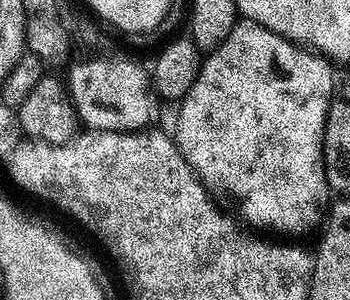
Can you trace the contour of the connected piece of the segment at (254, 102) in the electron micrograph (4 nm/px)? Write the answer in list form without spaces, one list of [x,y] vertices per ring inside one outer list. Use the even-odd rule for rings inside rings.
[[[240,20],[230,32],[230,36],[226,36],[226,40],[222,40],[218,49],[211,51],[201,61],[198,76],[194,80],[194,84],[190,84],[190,92],[186,92],[186,96],[179,99],[180,115],[176,118],[176,134],[174,133],[176,147],[180,149],[182,156],[190,164],[190,168],[196,171],[196,175],[199,176],[204,187],[217,199],[229,198],[240,209],[241,215],[239,214],[239,217],[245,223],[248,221],[256,226],[254,228],[270,226],[274,230],[296,232],[308,230],[316,221],[316,225],[321,221],[322,211],[330,198],[328,181],[324,171],[324,125],[328,115],[328,106],[334,100],[332,69],[334,69],[333,63],[323,54],[313,52],[303,46],[297,46],[295,42],[270,32],[270,28],[262,28],[262,24]]]

